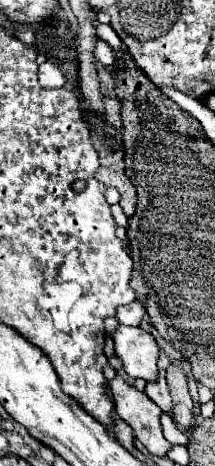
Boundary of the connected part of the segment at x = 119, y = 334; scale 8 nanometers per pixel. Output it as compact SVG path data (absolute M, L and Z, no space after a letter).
M118 326L114 334L114 348L124 362L124 370L128 376L156 382L160 350L152 334L142 328Z

